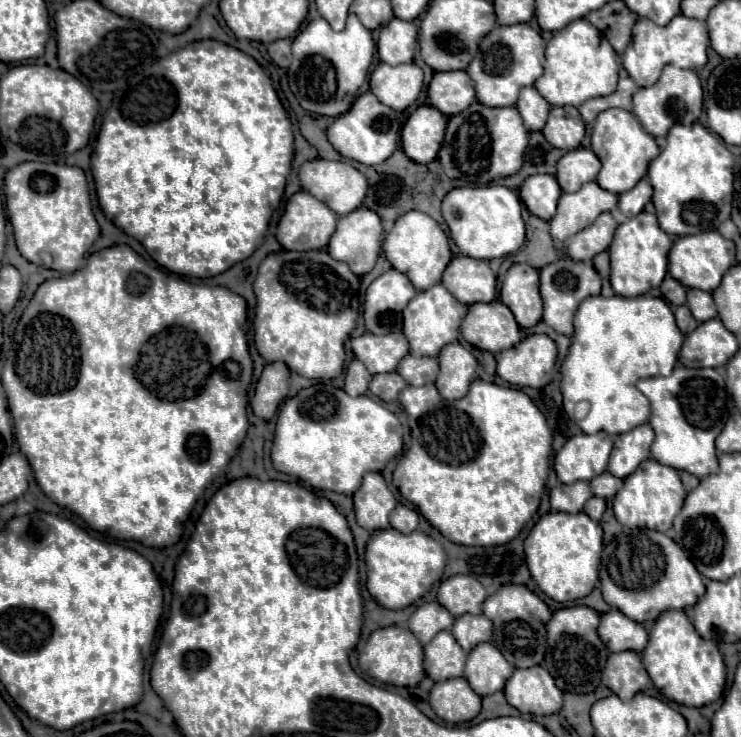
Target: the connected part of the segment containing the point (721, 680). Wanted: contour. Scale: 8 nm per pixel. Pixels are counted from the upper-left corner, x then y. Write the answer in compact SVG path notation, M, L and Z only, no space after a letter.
M683 610L663 612L653 624L649 644L641 654L645 670L663 696L685 706L705 706L717 702L725 688L725 662L723 654L713 640L705 640L697 634L693 622Z

